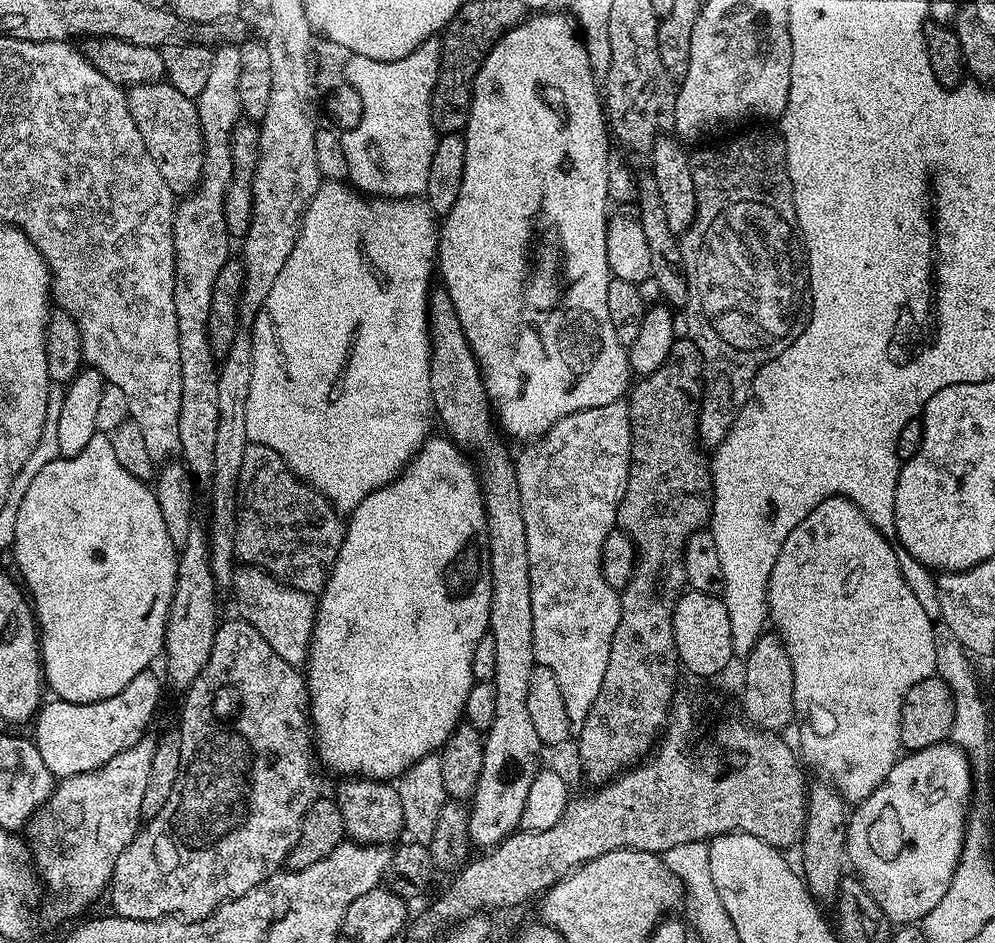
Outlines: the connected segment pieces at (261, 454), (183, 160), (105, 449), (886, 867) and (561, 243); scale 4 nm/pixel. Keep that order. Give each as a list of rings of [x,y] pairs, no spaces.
[[[248,443],[236,487],[236,554],[245,565],[262,568],[292,588],[319,594],[338,558],[345,527],[336,507],[295,476],[277,452]]]
[[[167,82],[134,84],[127,89],[126,95],[138,134],[142,134],[142,142],[146,142],[146,150],[158,166],[158,174],[166,178],[166,186],[170,186],[173,194],[191,192],[200,181],[204,161],[204,139],[195,100],[178,94],[178,90]]]
[[[96,432],[94,438],[90,438],[90,442],[86,442],[86,450],[82,450],[82,454],[77,456],[65,456],[54,462],[50,462],[50,466],[42,466],[39,474],[34,474],[34,482],[30,482],[30,486],[26,486],[26,494],[22,494],[22,506],[18,506],[18,518],[14,522],[14,545],[15,567],[20,568],[20,572],[24,575],[23,583],[26,585],[27,595],[30,597],[31,603],[34,605],[34,615],[38,621],[38,639],[40,642],[40,654],[44,665],[44,678],[49,689],[53,688],[55,695],[61,700],[68,700],[72,704],[93,704],[99,700],[106,698],[114,698],[114,694],[118,694],[126,686],[130,686],[130,682],[139,672],[149,671],[153,667],[152,659],[159,657],[164,650],[164,631],[166,630],[166,622],[168,621],[168,611],[170,610],[170,602],[172,595],[176,589],[176,558],[178,555],[178,545],[170,538],[170,534],[166,534],[166,521],[162,519],[162,510],[158,506],[158,498],[155,491],[145,481],[134,478],[134,474],[130,474],[130,470],[126,470],[126,466],[122,466],[122,462],[118,462],[118,454],[114,454],[114,446],[112,445],[111,435],[103,432]]]
[[[951,742],[935,744],[929,748],[923,748],[917,752],[908,752],[897,759],[896,765],[886,774],[886,778],[881,782],[880,788],[870,794],[870,798],[859,801],[855,805],[856,813],[851,813],[850,819],[846,824],[846,860],[849,865],[852,864],[857,868],[858,879],[868,895],[872,898],[872,903],[877,909],[881,908],[896,926],[915,925],[926,917],[942,901],[943,895],[946,894],[947,888],[951,885],[955,876],[955,870],[961,861],[961,853],[965,849],[965,824],[969,814],[969,800],[972,799],[972,768],[969,764],[969,758],[962,748],[957,748]]]
[[[544,10],[539,14],[529,15],[523,24],[504,35],[482,62],[473,84],[468,126],[462,133],[466,146],[466,170],[462,174],[462,190],[458,190],[458,202],[454,202],[454,210],[443,217],[442,227],[438,232],[438,276],[439,279],[440,276],[444,279],[441,280],[442,286],[454,302],[454,310],[462,322],[462,330],[480,364],[480,375],[484,378],[488,403],[498,413],[499,427],[505,433],[508,431],[510,435],[524,440],[523,442],[531,442],[543,436],[563,416],[594,406],[610,406],[610,402],[621,399],[630,388],[629,349],[618,342],[618,334],[614,334],[614,322],[610,322],[610,310],[606,306],[606,290],[610,279],[606,262],[606,230],[610,219],[607,194],[610,125],[602,103],[601,87],[591,70],[586,46],[573,17],[568,14],[563,16],[556,11]]]

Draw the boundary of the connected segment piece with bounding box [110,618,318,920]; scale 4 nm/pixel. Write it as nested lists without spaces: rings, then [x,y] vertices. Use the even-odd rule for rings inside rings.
[[[233,618],[219,625],[216,630],[216,637],[214,638],[214,646],[210,650],[210,658],[208,664],[198,674],[198,678],[194,678],[194,682],[189,684],[184,696],[184,709],[180,712],[180,732],[178,731],[178,739],[180,741],[180,765],[178,766],[178,782],[174,782],[174,791],[171,792],[170,798],[166,802],[166,806],[162,806],[162,810],[158,810],[158,814],[151,817],[141,827],[140,831],[130,842],[130,846],[126,846],[126,850],[122,850],[122,854],[118,854],[118,862],[114,866],[114,874],[112,875],[112,883],[110,885],[110,897],[112,896],[111,911],[122,918],[134,918],[135,920],[163,920],[165,918],[183,918],[185,920],[203,920],[204,917],[209,916],[218,905],[226,903],[228,900],[238,898],[242,894],[246,894],[250,890],[254,890],[254,886],[258,886],[266,878],[270,878],[275,872],[281,871],[285,867],[290,850],[294,846],[294,842],[298,842],[300,831],[304,825],[304,815],[310,805],[318,799],[318,792],[316,792],[316,780],[312,777],[312,760],[310,749],[314,744],[314,733],[310,723],[310,717],[306,707],[306,680],[302,675],[301,669],[297,665],[286,662],[286,658],[281,658],[278,654],[274,654],[270,642],[266,642],[266,638],[262,638],[262,634],[258,634],[258,630],[254,630],[254,626],[250,626],[246,621]],[[222,694],[232,694],[232,702],[228,709],[221,710],[220,698]]]

